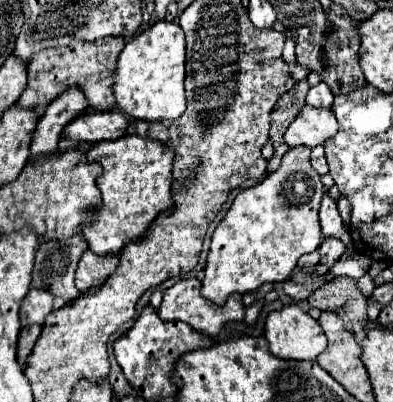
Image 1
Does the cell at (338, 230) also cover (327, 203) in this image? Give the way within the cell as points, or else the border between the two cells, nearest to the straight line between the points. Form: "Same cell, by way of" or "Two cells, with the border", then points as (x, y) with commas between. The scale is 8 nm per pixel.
Same cell, by way of (324, 210)

